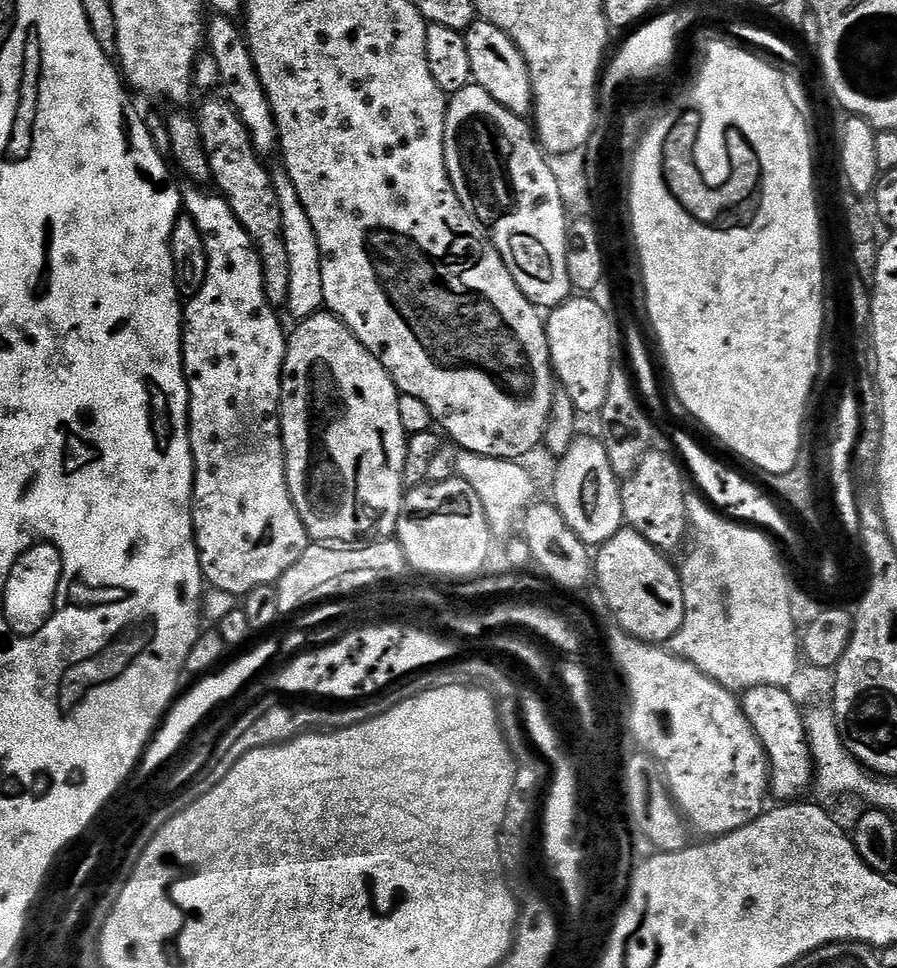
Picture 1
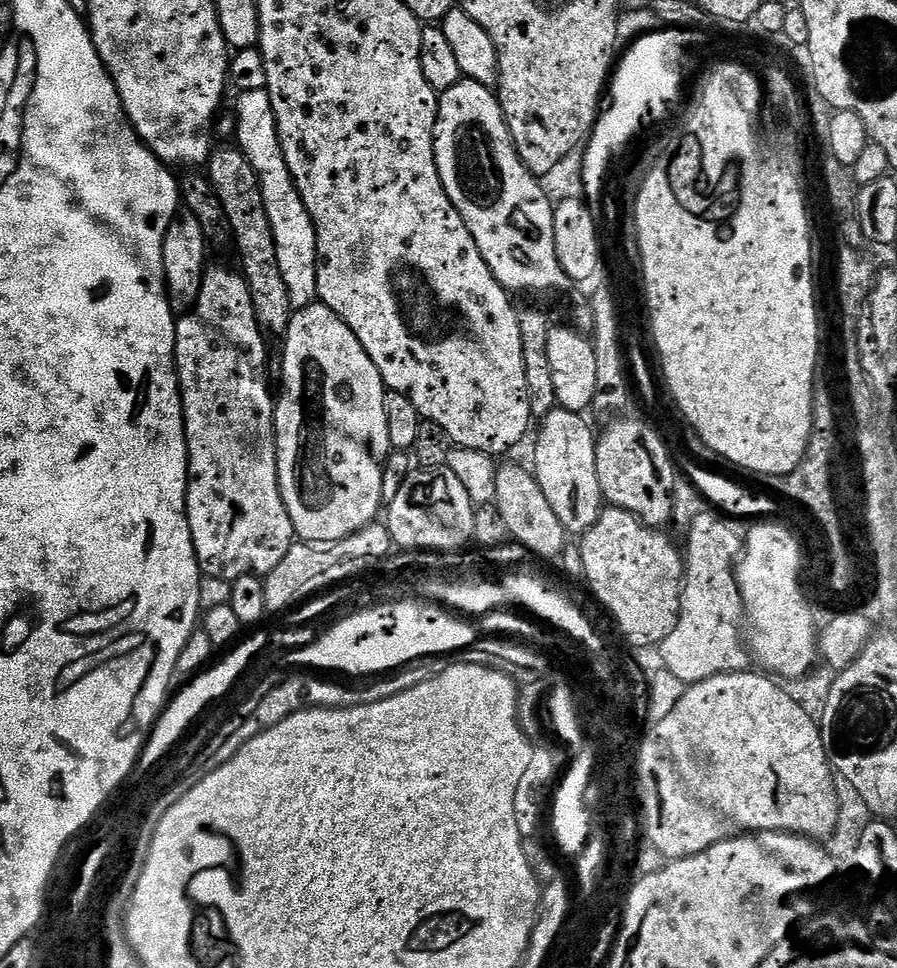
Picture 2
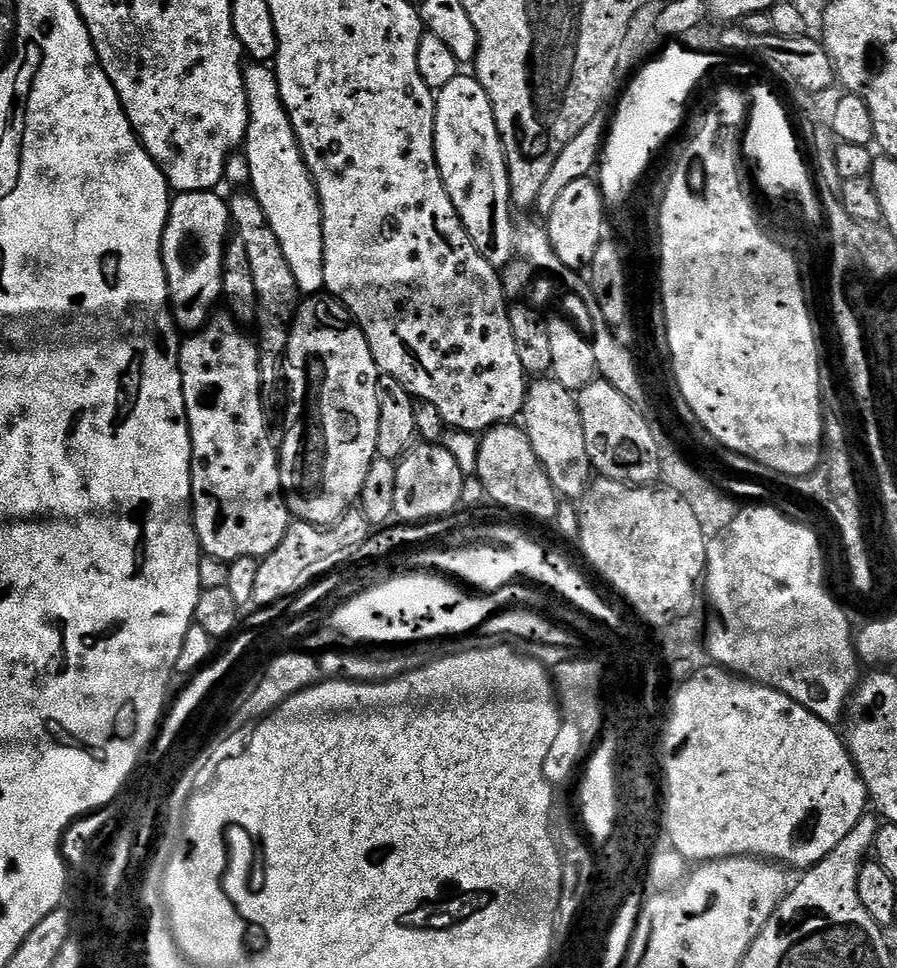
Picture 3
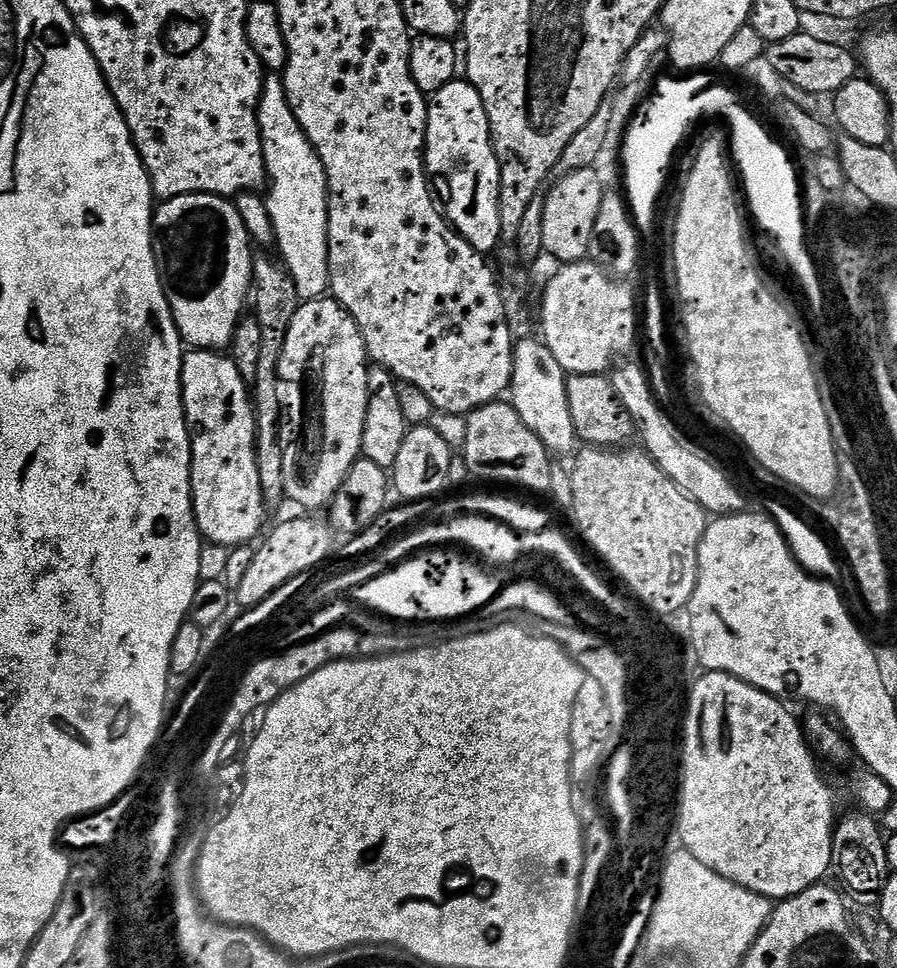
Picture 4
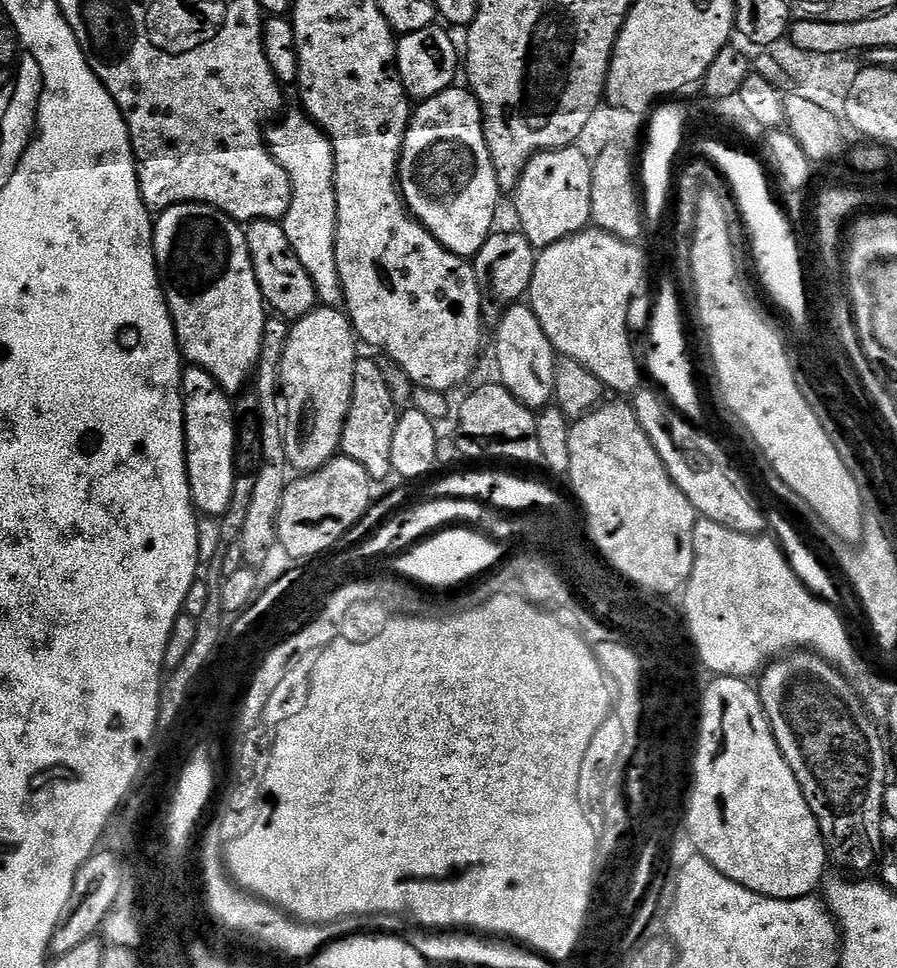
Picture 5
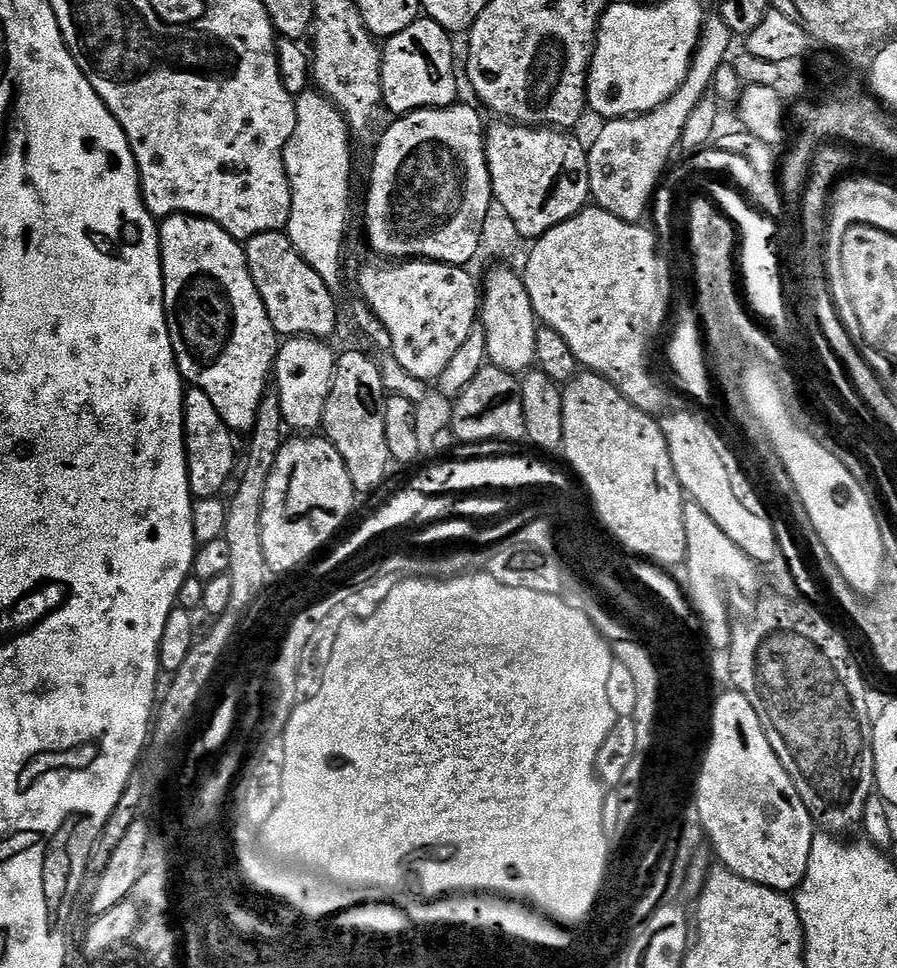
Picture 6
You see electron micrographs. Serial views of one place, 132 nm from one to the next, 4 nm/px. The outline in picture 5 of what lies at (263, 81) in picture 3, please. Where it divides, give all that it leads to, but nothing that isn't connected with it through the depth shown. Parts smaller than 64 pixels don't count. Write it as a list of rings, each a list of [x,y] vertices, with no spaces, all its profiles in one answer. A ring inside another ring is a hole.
[[[287,112],[283,113],[281,124],[273,123],[266,132],[267,146],[282,170],[286,170],[292,187],[290,210],[282,221],[286,238],[290,238],[290,246],[294,246],[294,254],[298,254],[298,262],[306,266],[306,274],[310,274],[314,282],[317,301],[326,308],[340,308],[344,303],[344,291],[336,261],[334,150],[328,135],[308,117],[307,112]]]

